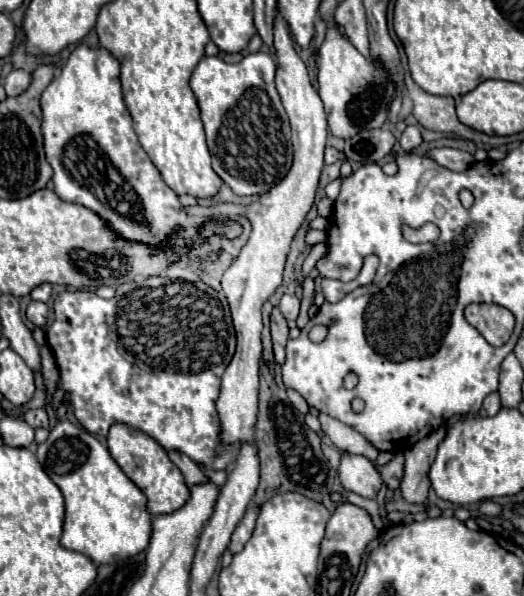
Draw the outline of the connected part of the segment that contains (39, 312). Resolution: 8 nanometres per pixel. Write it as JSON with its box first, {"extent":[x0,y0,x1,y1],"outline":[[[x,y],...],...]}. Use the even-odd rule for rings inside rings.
{"extent":[26,302,48,326],"outline":[[[30,302],[28,304],[28,310],[26,310],[26,316],[32,324],[36,326],[44,326],[46,324],[46,318],[48,318],[48,306],[44,302]]]}

